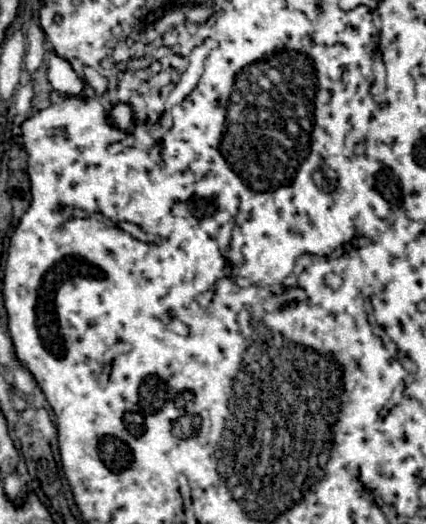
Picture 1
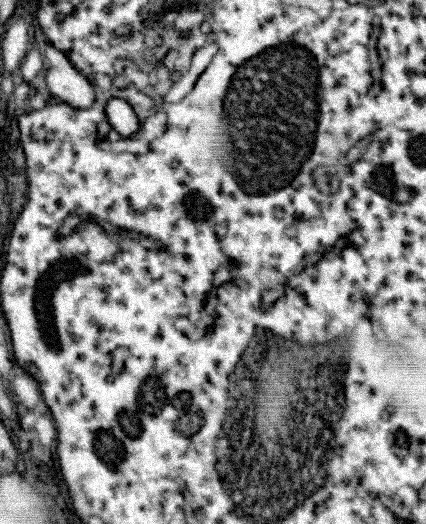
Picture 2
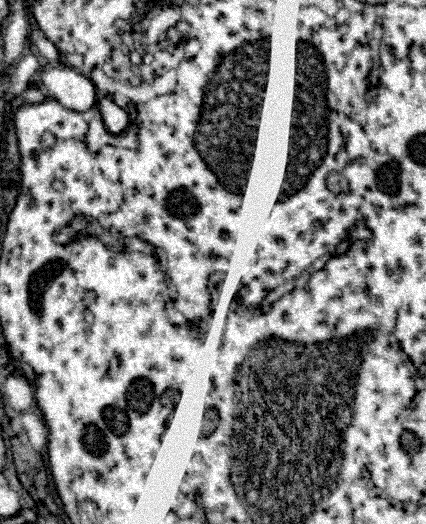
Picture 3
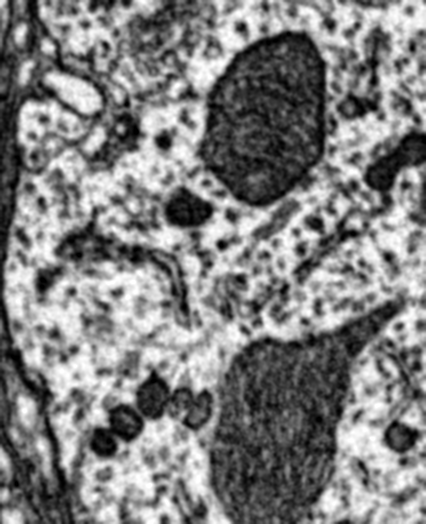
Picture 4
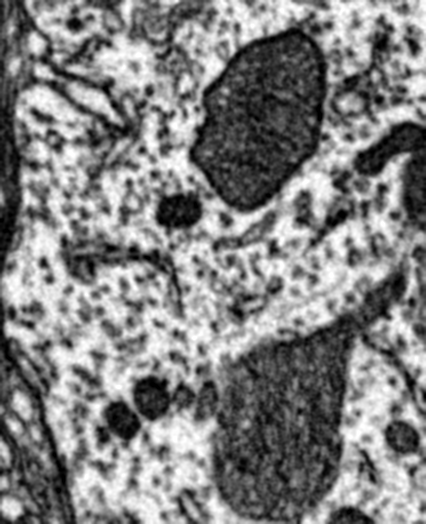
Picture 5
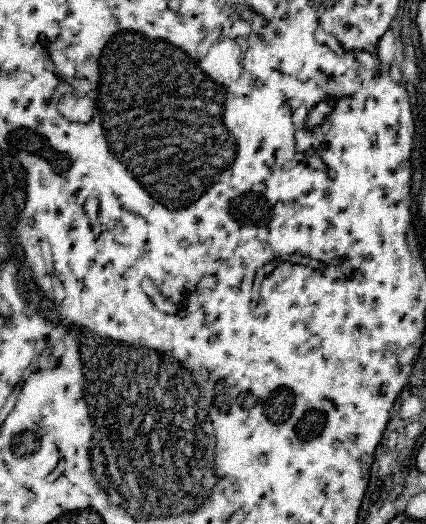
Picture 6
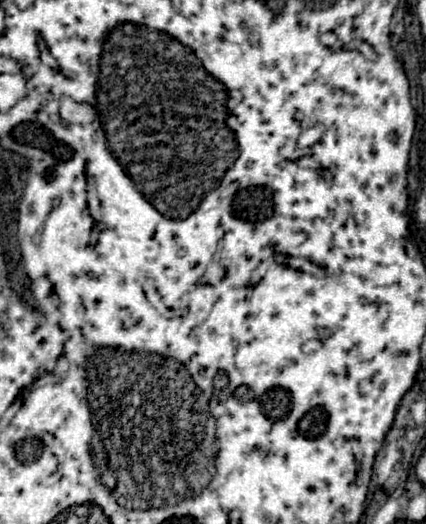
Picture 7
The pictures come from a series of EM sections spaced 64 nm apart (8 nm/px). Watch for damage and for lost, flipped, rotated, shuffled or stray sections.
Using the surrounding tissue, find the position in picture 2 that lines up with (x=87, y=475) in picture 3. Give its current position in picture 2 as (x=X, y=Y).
(x=97, y=478)

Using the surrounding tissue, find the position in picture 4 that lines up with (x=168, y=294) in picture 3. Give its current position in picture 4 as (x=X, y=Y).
(x=181, y=296)

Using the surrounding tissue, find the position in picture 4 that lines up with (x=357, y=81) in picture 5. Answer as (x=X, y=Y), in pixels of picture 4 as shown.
(x=356, y=85)

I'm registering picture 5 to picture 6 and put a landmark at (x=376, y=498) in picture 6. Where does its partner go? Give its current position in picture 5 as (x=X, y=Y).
(x=51, y=498)

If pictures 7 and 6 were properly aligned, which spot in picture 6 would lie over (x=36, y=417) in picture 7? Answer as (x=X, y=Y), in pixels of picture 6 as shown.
(x=36, y=411)

